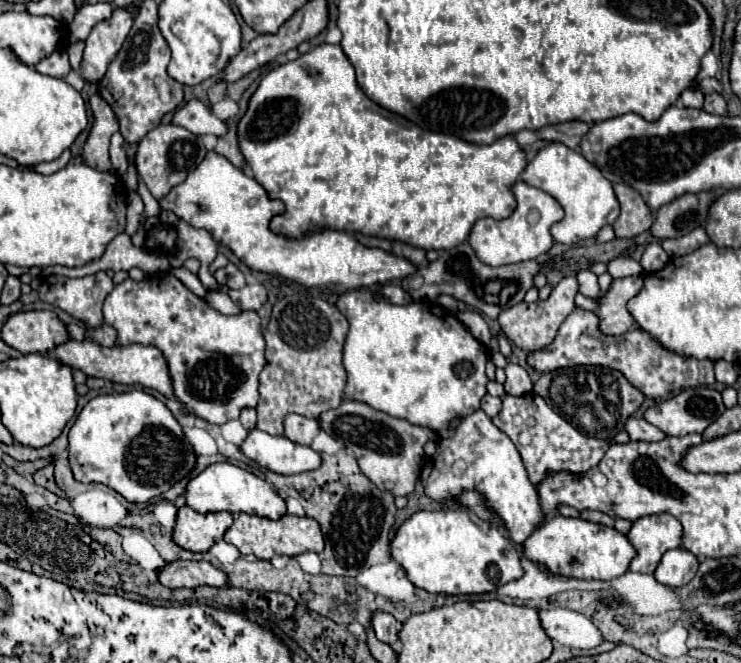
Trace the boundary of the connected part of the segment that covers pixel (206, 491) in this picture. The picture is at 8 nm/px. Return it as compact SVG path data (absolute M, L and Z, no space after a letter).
M213 463L203 473L199 473L195 479L189 481L185 493L187 505L193 507L199 513L217 513L217 511L229 511L229 513L249 513L259 515L267 519L281 519L287 513L285 499L261 477L231 465L231 463Z

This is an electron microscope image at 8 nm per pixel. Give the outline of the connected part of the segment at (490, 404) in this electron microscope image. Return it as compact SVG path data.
M489 393L481 399L481 409L489 415L489 417L495 417L499 411L501 411L501 399L499 397L491 397Z

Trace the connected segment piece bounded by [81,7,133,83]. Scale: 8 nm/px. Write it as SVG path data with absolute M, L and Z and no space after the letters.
M115 9L113 17L101 21L93 27L89 37L85 39L85 53L81 61L81 77L85 83L97 83L105 77L105 69L109 69L109 61L117 57L117 49L121 49L123 41L129 35L133 25L133 15L125 9Z

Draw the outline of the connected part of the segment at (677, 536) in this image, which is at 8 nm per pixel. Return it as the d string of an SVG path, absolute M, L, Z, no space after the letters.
M669 513L647 515L633 523L627 539L637 549L637 557L631 561L629 569L655 573L663 553L681 547L681 523Z

